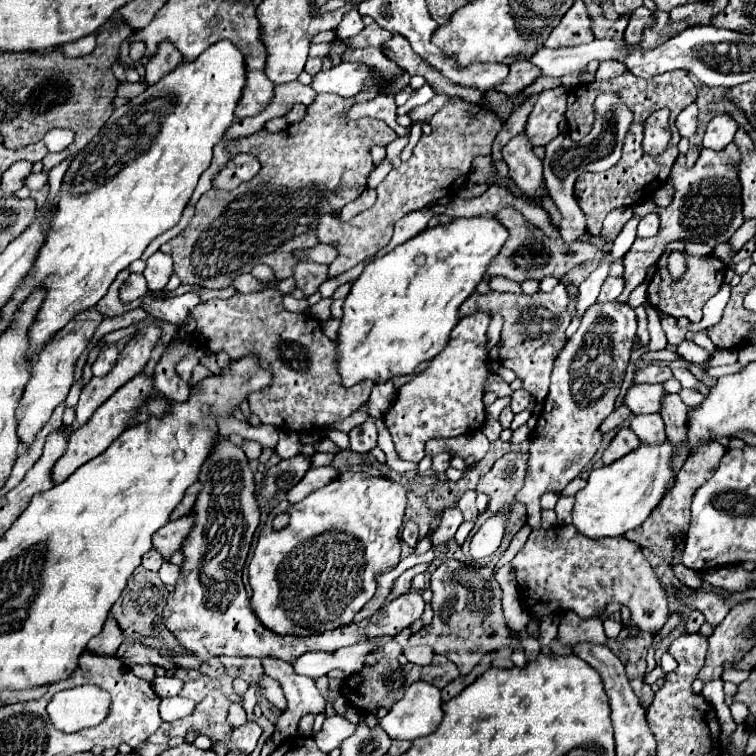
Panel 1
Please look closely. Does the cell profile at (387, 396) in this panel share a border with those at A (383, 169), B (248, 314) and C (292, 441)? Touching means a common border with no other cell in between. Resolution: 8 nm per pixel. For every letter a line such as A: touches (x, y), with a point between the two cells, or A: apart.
A: apart
B: touches (370, 392)
C: apart

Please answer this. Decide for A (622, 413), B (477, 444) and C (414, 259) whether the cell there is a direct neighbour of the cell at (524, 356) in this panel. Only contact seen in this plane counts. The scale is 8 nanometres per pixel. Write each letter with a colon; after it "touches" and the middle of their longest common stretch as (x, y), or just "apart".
A: apart
B: apart
C: touches (462, 302)

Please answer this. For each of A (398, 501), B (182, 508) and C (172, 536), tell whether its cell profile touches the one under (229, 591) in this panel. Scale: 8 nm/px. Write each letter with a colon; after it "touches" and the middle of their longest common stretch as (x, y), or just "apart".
A: touches (290, 634)
B: touches (196, 495)
C: touches (188, 532)

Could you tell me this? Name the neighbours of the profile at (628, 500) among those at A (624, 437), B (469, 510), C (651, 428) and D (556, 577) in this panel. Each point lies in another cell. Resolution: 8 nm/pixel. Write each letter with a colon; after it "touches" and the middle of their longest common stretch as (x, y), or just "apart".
A: touches (622, 456)
B: apart
C: touches (651, 445)
D: touches (593, 537)

